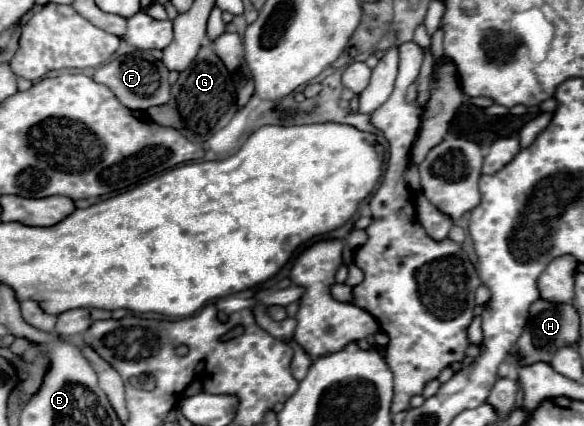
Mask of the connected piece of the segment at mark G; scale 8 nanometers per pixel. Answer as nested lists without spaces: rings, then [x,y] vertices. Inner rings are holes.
[[[202,47],[196,61],[180,73],[178,81],[172,85],[170,101],[162,107],[148,109],[148,115],[166,127],[178,129],[186,139],[194,143],[204,143],[216,131],[226,127],[236,113],[236,87],[230,79],[228,69],[218,61],[212,47]]]

